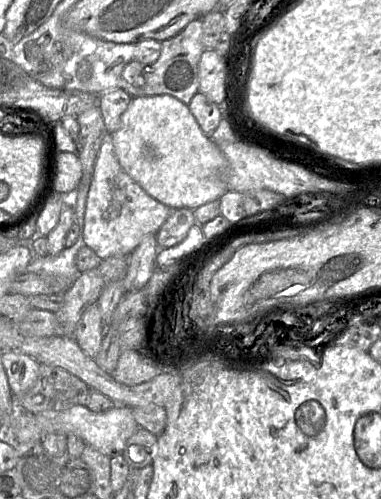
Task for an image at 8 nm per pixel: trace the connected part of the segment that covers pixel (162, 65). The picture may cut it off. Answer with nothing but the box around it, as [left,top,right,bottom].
[143,21,205,105]

